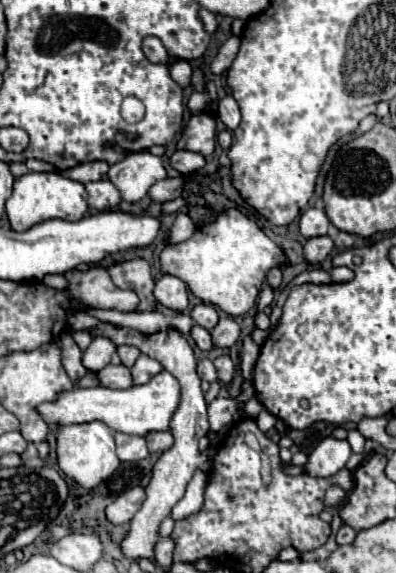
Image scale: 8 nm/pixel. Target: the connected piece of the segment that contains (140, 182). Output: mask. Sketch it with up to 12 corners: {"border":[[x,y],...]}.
{"border":[[130,153],[108,169],[124,201],[140,201],[166,179],[162,159]]}

